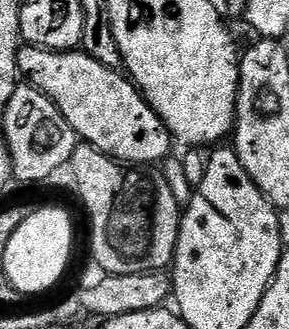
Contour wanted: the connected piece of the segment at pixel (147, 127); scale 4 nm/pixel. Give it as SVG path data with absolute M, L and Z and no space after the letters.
M28 44L22 45L17 51L17 69L20 77L28 85L39 88L56 104L82 143L94 146L96 150L102 150L107 157L122 164L136 164L141 168L153 164L149 162L164 163L165 159L170 157L171 135L168 128L145 101L141 91L120 69L99 64L99 60L95 60L81 48L44 50Z

